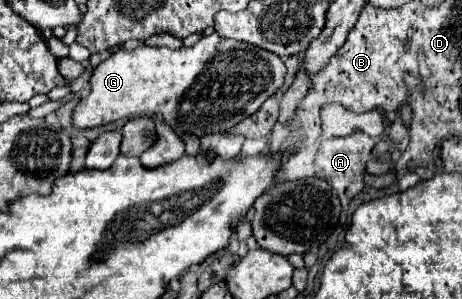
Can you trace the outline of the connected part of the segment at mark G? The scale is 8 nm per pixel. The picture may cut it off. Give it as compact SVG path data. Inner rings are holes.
M218 34L202 36L190 48L148 48L138 46L134 50L120 50L112 54L108 60L100 62L90 76L90 92L84 96L72 110L72 124L76 128L96 128L110 124L122 118L136 118L136 116L162 116L162 120L176 130L176 134L184 136L206 136L216 132L228 132L244 118L252 116L264 100L268 100L284 82L286 66L284 62L266 52L258 46L226 40Z

